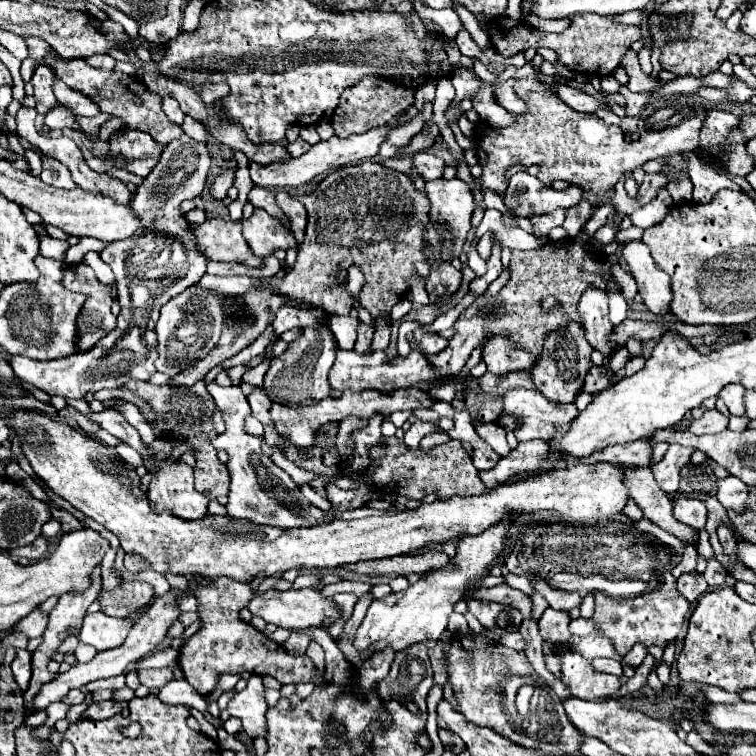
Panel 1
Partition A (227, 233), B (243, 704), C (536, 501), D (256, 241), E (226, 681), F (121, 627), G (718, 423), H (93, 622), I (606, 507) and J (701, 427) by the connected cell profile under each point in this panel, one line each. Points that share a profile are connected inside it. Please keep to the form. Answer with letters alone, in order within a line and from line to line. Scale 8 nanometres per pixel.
A
B
C I
D
E
F H
G J

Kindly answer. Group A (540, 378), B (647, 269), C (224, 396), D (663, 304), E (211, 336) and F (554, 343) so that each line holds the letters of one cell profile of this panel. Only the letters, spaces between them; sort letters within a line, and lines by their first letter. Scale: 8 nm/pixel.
A F
B D
C
E

